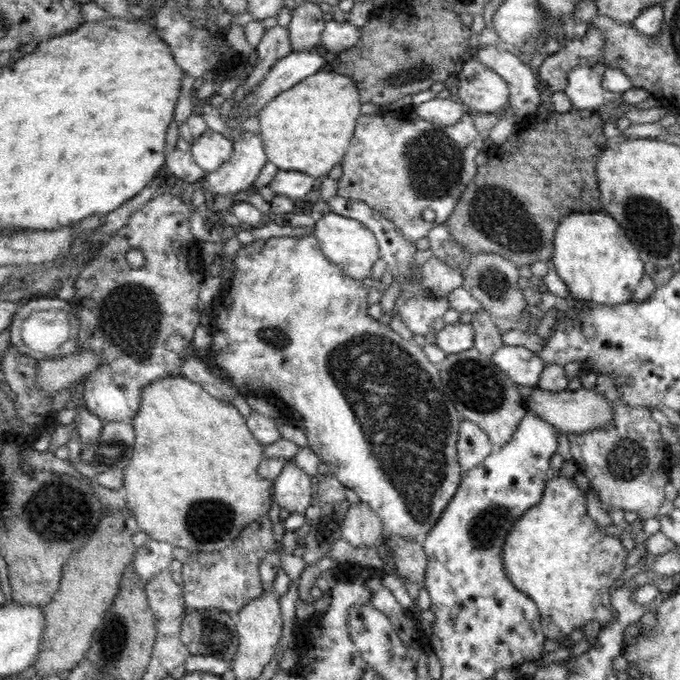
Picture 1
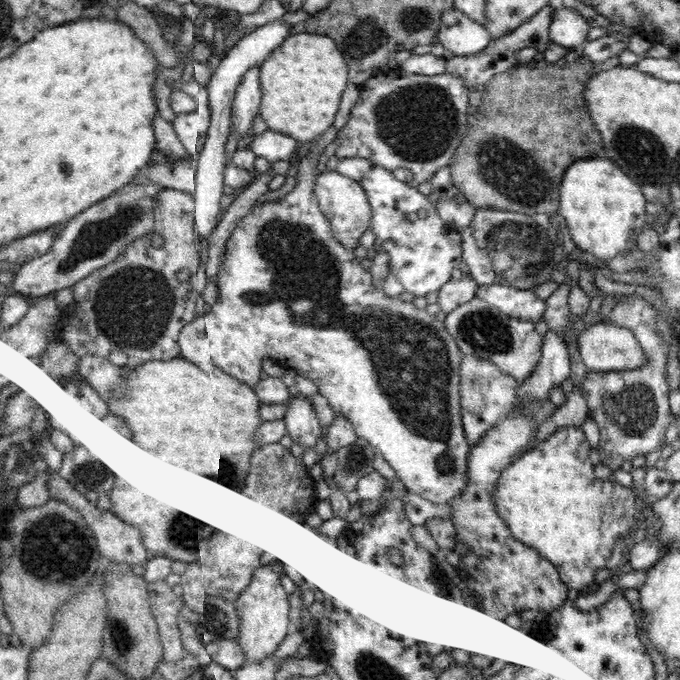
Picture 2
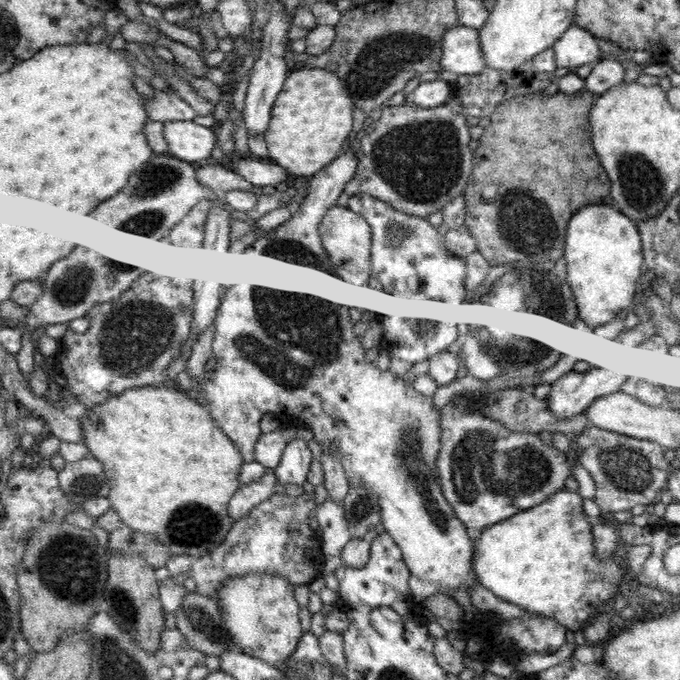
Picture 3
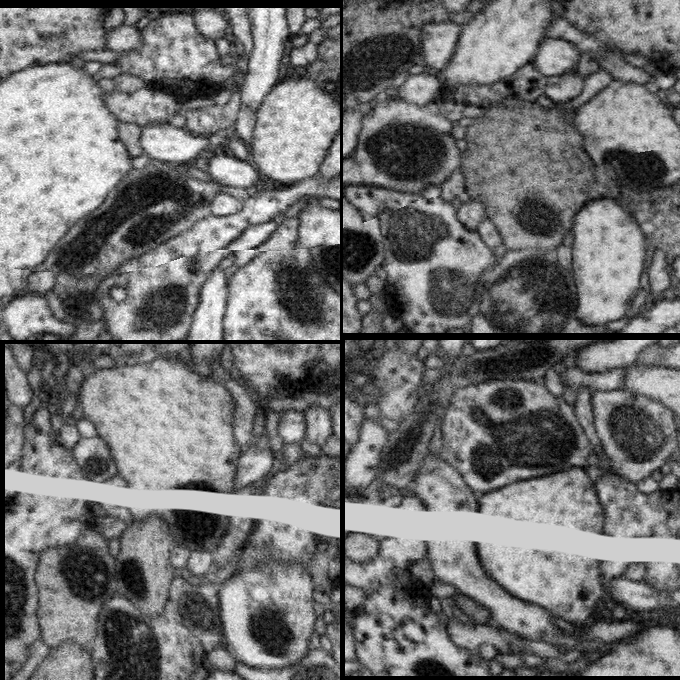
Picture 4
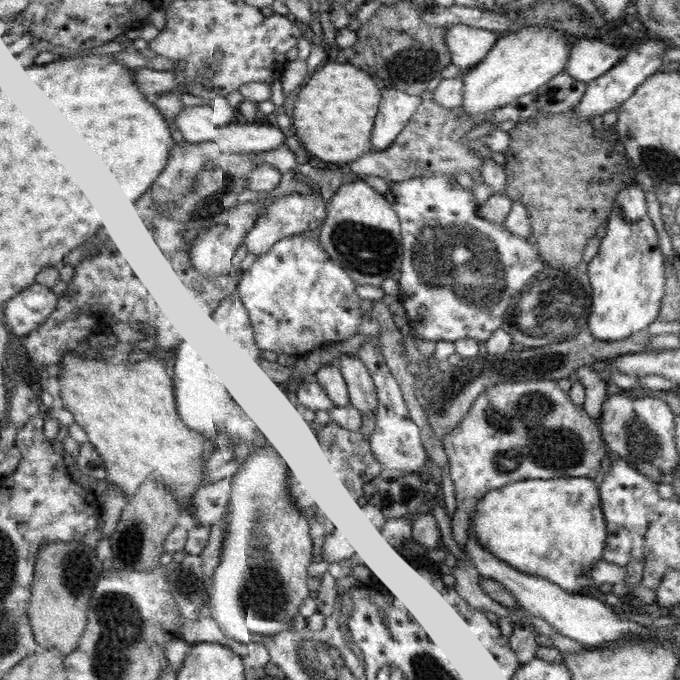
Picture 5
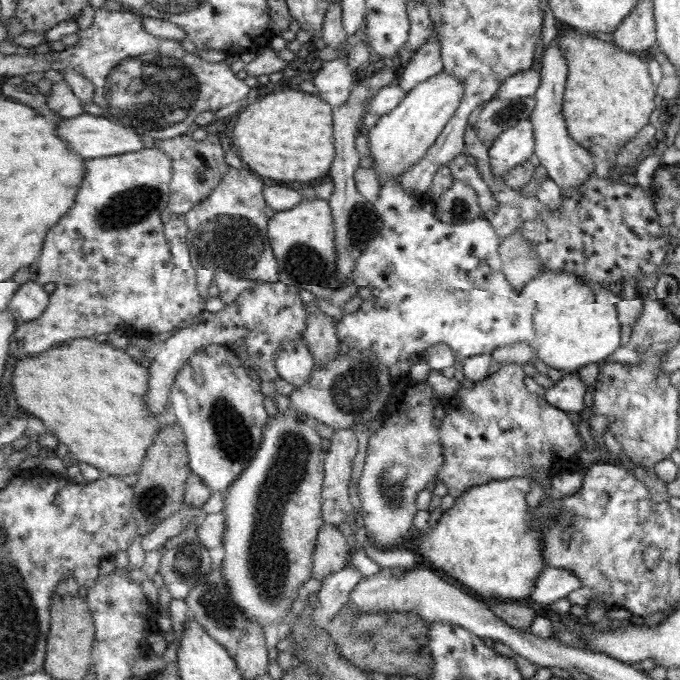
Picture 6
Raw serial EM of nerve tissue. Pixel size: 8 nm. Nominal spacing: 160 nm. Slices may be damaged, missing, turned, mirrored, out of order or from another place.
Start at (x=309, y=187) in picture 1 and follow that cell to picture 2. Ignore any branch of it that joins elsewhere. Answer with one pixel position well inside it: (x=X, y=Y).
(x=275, y=147)

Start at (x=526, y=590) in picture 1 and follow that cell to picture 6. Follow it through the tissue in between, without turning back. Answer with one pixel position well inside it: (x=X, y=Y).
(x=483, y=542)

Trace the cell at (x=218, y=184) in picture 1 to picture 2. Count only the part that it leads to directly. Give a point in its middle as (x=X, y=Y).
(x=250, y=99)

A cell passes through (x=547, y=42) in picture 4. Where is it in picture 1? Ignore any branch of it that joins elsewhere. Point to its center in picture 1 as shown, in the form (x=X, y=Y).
(x=583, y=88)

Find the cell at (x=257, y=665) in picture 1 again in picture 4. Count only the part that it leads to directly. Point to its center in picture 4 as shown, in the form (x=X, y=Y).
(x=268, y=615)

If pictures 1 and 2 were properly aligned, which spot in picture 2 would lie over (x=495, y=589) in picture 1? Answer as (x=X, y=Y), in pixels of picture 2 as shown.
(x=513, y=539)

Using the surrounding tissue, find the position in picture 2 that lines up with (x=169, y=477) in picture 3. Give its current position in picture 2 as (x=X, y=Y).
(x=174, y=442)

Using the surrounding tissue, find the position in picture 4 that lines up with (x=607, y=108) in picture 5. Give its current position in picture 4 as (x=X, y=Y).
(x=561, y=105)

